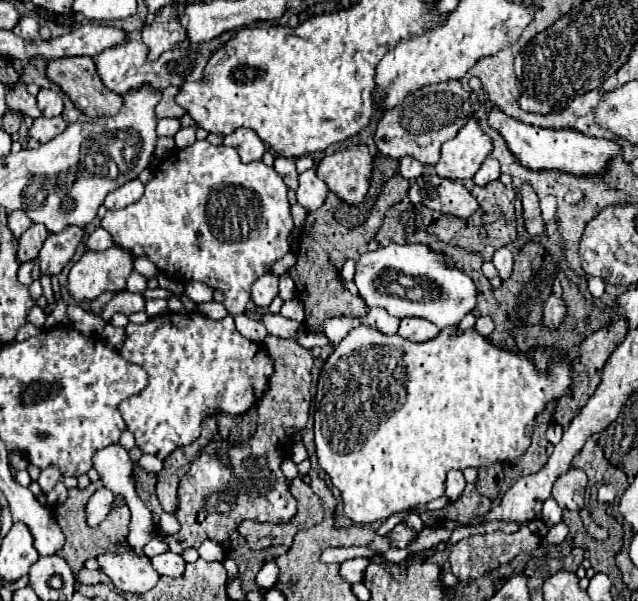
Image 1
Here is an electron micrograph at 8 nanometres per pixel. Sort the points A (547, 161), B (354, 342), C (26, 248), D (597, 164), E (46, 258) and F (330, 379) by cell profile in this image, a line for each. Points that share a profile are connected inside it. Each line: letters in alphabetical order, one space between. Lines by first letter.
A D
B F
C
E

